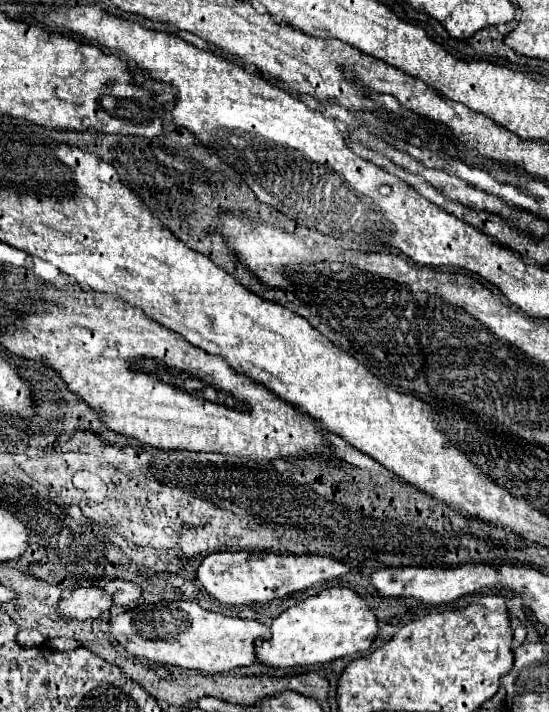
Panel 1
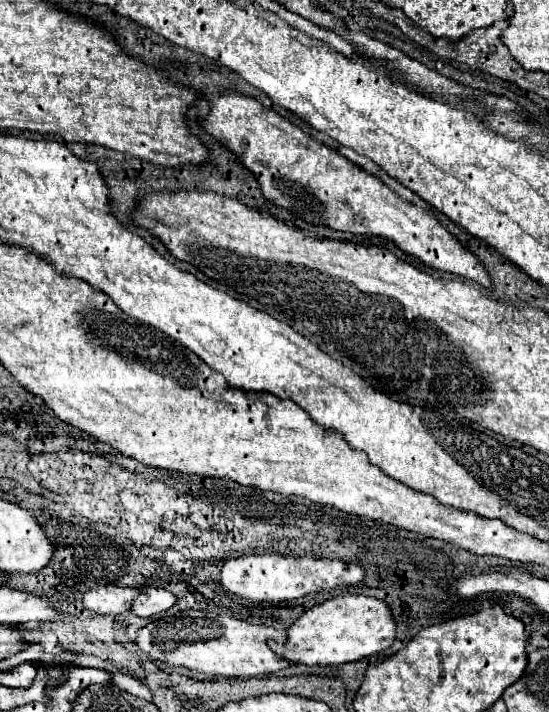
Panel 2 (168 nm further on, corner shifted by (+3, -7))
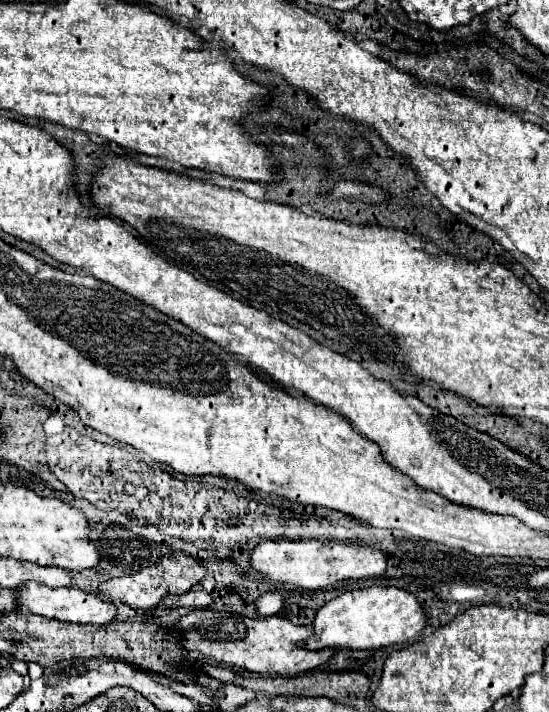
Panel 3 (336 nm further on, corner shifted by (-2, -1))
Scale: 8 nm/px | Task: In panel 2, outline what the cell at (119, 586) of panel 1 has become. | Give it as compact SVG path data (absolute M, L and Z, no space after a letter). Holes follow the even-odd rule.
M144 588L140 592L140 596L134 600L132 604L132 612L136 616L154 616L154 614L160 614L160 612L166 612L170 610L174 604L176 604L176 596L168 590L162 590L162 588Z

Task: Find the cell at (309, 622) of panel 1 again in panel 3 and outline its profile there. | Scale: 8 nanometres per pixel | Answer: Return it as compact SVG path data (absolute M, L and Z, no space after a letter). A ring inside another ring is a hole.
M371 586L353 592L345 592L323 608L319 608L313 620L313 636L299 642L301 648L309 650L373 650L391 644L401 644L411 640L425 626L425 612L413 594L399 588Z

